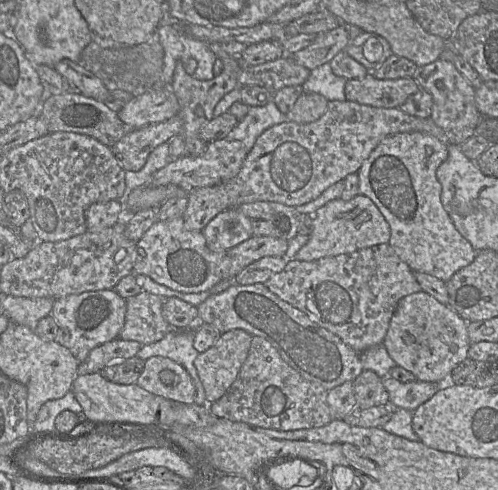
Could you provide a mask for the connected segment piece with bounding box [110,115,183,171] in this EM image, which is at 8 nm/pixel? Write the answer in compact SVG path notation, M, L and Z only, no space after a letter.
M175 115L164 122L128 130L110 149L125 171L139 171L157 146L182 135L182 131L183 121Z

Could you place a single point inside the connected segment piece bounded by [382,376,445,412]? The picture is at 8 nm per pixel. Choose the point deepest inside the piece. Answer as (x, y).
(409, 395)

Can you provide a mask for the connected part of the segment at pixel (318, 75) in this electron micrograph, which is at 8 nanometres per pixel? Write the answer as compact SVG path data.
M325 63L310 71L303 83L304 94L319 94L328 101L345 101L345 83L347 79L336 76L329 63Z

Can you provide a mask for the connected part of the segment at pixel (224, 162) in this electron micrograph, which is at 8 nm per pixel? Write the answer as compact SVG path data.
M225 138L215 140L207 145L206 151L200 156L185 155L172 160L152 176L150 184L152 186L178 186L187 191L219 185L238 175L246 156L247 151L242 142L229 141Z

